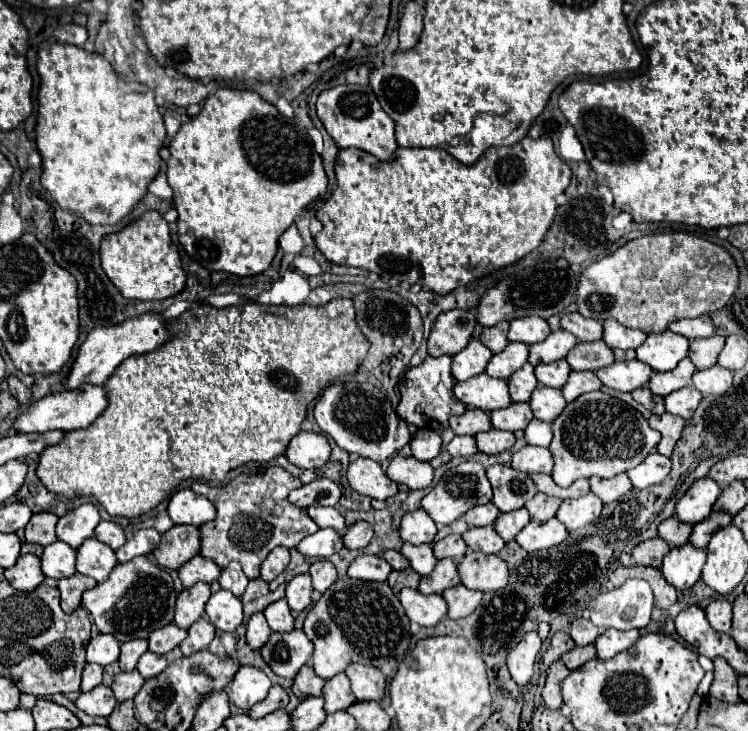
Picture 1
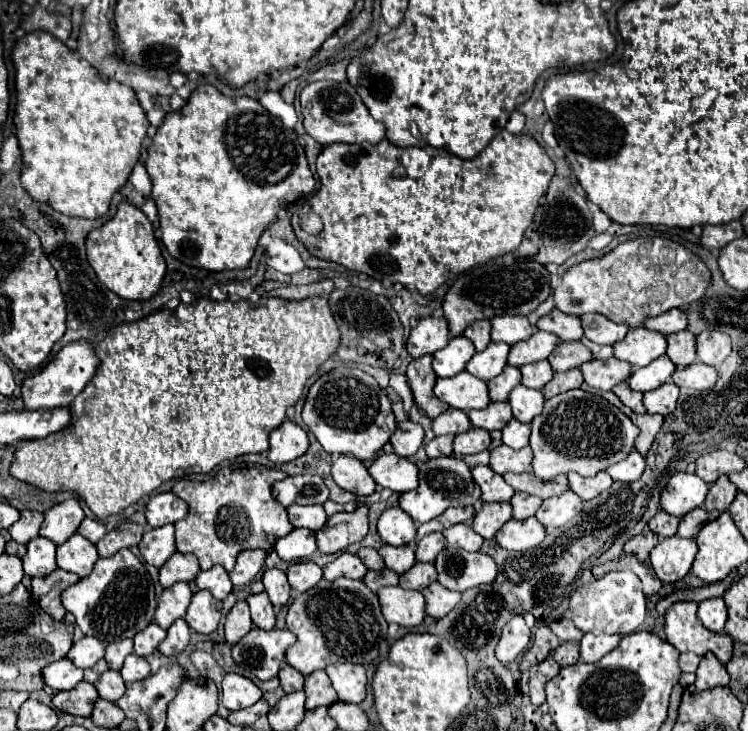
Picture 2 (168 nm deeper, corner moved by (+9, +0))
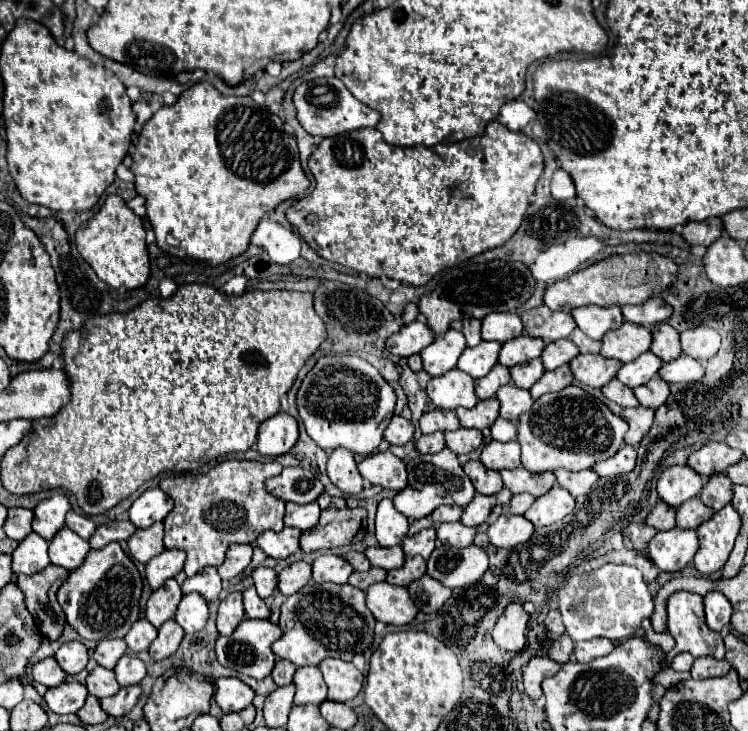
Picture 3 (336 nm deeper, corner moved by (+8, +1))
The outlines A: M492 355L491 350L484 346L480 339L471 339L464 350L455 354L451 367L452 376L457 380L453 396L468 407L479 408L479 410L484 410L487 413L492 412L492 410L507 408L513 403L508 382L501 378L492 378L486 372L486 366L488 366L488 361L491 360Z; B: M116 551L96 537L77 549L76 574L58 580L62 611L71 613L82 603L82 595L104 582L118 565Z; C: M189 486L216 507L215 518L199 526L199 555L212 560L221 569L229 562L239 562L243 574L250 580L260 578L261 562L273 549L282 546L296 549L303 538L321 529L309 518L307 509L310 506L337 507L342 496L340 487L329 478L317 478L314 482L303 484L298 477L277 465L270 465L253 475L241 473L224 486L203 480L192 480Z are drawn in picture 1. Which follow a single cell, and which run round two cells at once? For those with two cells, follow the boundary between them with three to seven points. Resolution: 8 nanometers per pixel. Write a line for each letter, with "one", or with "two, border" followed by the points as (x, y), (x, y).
A: two, border (485, 371), (464, 381), (457, 382)
B: two, border (76, 571), (93, 577), (98, 583)
C: two, border (303, 484), (293, 489), (287, 499), (292, 504), (306, 509)

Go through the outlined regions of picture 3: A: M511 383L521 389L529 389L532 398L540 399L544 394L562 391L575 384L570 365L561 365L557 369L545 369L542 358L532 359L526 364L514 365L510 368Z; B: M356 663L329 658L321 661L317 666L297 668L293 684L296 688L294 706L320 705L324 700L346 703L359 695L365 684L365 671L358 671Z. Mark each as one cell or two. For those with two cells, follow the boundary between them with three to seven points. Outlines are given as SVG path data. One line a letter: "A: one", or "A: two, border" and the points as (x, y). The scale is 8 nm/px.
A: two, border (547, 370), (537, 380), (529, 390)
B: two, border (317, 665), (327, 687), (327, 699)

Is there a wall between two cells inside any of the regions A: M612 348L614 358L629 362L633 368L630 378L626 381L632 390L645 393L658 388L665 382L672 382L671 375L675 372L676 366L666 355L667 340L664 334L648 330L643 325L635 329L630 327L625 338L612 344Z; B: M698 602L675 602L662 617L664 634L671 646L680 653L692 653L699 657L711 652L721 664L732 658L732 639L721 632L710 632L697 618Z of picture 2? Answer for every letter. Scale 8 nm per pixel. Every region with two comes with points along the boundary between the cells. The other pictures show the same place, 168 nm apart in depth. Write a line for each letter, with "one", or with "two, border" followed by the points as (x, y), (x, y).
A: two, border (665, 355), (657, 357), (649, 364), (633, 368)
B: one

